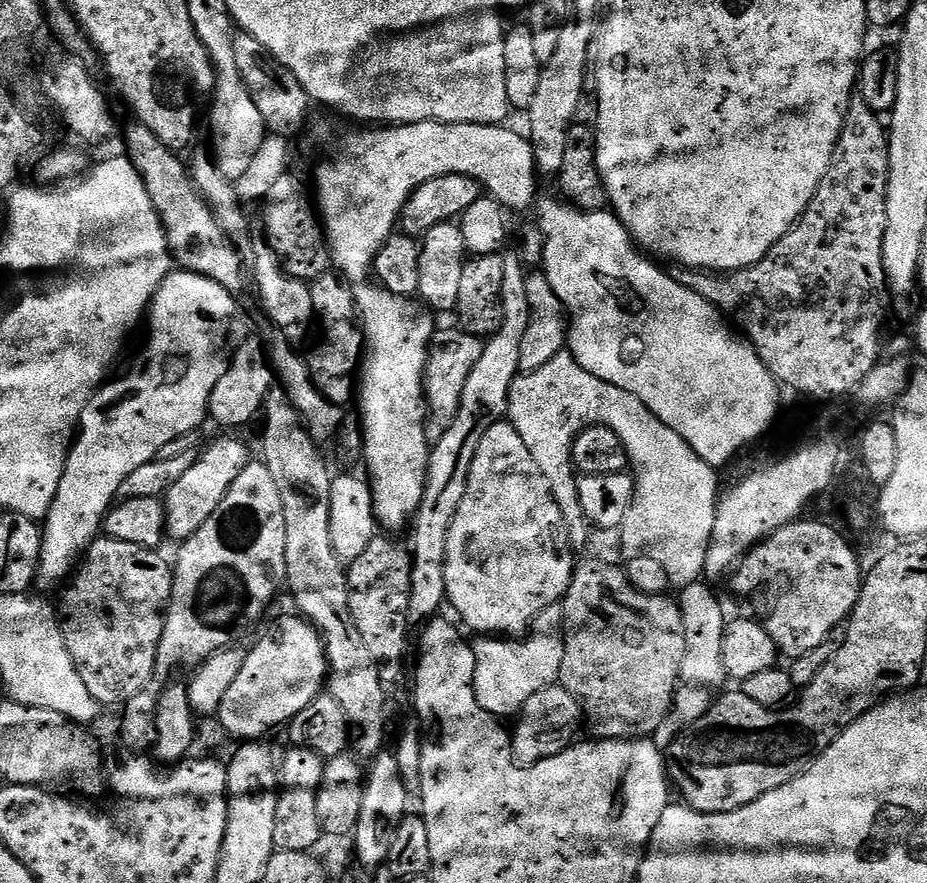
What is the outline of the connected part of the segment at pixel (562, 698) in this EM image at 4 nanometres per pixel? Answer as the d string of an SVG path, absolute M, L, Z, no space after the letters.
M559 686L538 690L519 710L516 732L511 733L512 751L519 763L536 764L571 748L582 728L580 703L565 688Z

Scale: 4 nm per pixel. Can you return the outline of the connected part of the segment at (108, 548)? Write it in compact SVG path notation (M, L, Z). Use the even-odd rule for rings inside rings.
M97 538L88 547L88 551L83 553L82 559L79 561L70 583L63 589L65 592L64 597L60 600L60 604L58 603L58 615L60 618L60 629L66 642L66 650L70 650L70 654L76 663L78 674L82 674L82 682L86 682L86 690L90 690L90 694L94 694L94 698L101 706L108 706L108 704L123 706L127 704L130 698L134 698L134 694L141 692L156 676L158 642L164 633L164 617L168 610L168 603L172 597L172 578L174 575L173 565L169 561L167 564L159 556L160 554L154 548L134 546L134 542L118 542L117 540L109 540L107 538Z

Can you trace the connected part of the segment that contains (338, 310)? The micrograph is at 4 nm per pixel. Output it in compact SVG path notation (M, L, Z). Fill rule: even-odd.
M329 274L311 281L312 308L320 315L320 328L324 331L324 341L312 352L312 360L307 361L312 372L312 380L318 390L330 402L341 406L353 403L358 388L358 369L366 352L366 336L358 323L356 298L353 289L339 275Z

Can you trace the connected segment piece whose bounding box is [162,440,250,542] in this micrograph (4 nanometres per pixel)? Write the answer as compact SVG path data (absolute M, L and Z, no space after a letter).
M216 440L205 452L201 451L196 464L190 466L190 470L186 470L186 474L182 474L182 478L178 478L178 482L174 482L162 497L167 535L171 539L173 536L176 542L189 540L202 522L218 510L218 502L226 498L234 478L238 478L240 471L249 463L248 448L240 440Z

